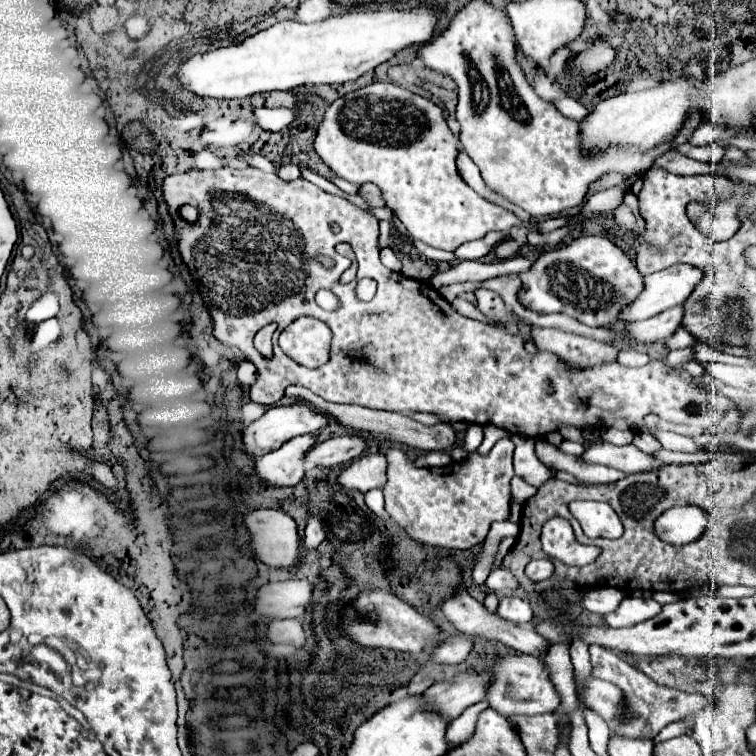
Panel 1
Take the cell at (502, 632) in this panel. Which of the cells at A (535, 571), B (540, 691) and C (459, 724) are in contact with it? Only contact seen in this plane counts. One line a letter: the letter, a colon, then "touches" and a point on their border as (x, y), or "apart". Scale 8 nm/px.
A: apart
B: touches (532, 655)
C: apart

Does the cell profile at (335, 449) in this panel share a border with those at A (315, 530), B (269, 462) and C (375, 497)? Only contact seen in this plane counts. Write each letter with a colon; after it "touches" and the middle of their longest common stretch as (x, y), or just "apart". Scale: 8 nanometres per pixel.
A: apart
B: touches (311, 448)
C: apart

